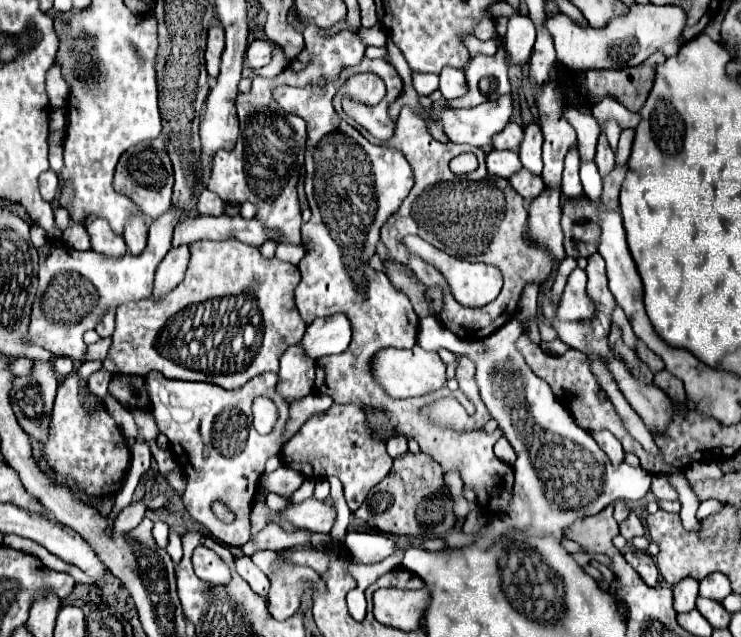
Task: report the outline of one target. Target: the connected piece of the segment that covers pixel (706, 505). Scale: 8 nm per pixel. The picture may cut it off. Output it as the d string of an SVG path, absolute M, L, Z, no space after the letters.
M715 499L702 501L697 510L697 518L699 520L707 518L710 515L715 514L716 512L719 512L722 506L723 505Z

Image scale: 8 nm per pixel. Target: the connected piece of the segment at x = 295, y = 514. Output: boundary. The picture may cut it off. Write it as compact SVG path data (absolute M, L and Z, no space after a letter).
M308 498L300 504L290 502L280 514L278 514L280 522L288 522L294 528L304 528L310 532L324 532L330 534L334 518L336 518L336 510L318 502L316 498Z

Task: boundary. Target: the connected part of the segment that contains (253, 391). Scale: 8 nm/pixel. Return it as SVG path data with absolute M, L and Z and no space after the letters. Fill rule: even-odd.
M158 372L146 376L146 388L150 394L152 414L160 432L170 440L172 452L182 464L182 474L188 480L182 496L190 516L206 526L226 546L242 546L250 540L250 510L254 504L258 480L264 474L264 464L270 456L280 454L284 440L284 426L288 422L288 402L276 394L278 374L266 372L238 390L222 390L208 382L182 382L164 378ZM258 394L268 394L278 410L280 420L272 432L260 436L252 428L250 404ZM222 500L236 514L232 524L220 522L212 512L210 504Z

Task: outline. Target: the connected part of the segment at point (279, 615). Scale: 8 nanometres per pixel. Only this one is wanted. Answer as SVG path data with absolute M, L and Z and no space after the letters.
M256 552L252 560L270 580L268 610L272 618L276 620L290 618L300 606L300 596L304 584L308 582L306 578L312 578L312 574L316 572L304 566L280 564L276 552Z

